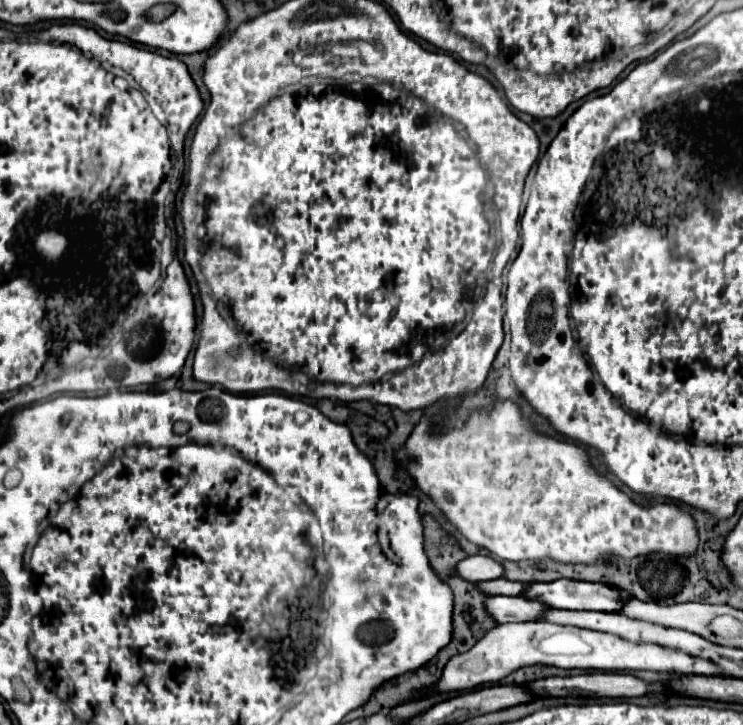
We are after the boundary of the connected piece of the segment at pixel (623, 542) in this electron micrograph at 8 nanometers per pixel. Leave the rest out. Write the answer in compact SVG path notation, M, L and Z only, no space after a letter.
M510 400L496 402L490 414L486 414L486 412L474 412L462 430L444 430L438 436L430 434L430 422L426 418L422 418L422 422L410 434L410 438L408 438L408 442L406 442L404 448L406 448L406 468L408 468L410 476L416 480L418 488L424 494L432 496L434 500L438 500L442 512L450 518L450 522L470 542L486 548L498 560L540 560L540 558L552 558L552 560L558 560L558 562L574 562L574 564L576 562L584 562L584 564L590 564L590 562L606 560L606 558L612 558L612 556L620 556L624 560L630 560L634 556L652 554L652 552L664 552L664 554L674 554L674 556L692 556L696 552L698 530L696 530L694 518L690 514L686 514L682 508L678 508L674 504L650 504L646 508L634 504L610 480L606 480L606 478L602 478L602 476L596 474L596 470L590 466L588 456L586 456L586 452L582 448L578 448L576 444L560 442L560 440L554 440L554 438L548 438L548 436L542 436L542 434L534 432L532 424L522 418L518 406L512 404Z

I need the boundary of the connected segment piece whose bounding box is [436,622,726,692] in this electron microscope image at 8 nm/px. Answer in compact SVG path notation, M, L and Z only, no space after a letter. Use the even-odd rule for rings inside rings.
M522 622L522 624L500 624L486 632L478 644L454 656L436 684L436 692L450 690L470 690L486 682L498 682L510 672L530 666L530 664L550 664L558 668L580 668L580 670L652 670L652 672L678 672L694 676L726 676L710 660L694 658L682 650L666 648L660 644L634 644L630 640L620 640L620 636L602 634L594 630L560 626L550 622Z

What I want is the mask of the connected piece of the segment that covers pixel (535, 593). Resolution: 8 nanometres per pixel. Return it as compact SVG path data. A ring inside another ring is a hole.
M556 580L548 584L534 582L528 586L524 596L566 610L618 612L618 608L622 608L622 600L612 598L612 588L582 580Z

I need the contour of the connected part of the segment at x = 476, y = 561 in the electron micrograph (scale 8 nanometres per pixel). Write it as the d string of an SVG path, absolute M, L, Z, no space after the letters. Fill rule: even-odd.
M468 556L466 560L462 560L456 568L458 576L470 580L470 582L482 582L482 580L496 580L502 578L502 562L490 558L490 556Z

